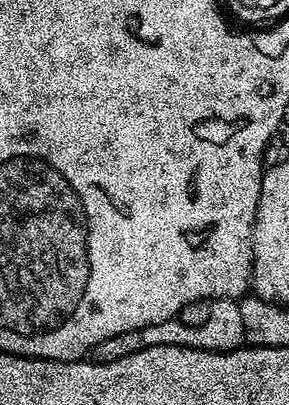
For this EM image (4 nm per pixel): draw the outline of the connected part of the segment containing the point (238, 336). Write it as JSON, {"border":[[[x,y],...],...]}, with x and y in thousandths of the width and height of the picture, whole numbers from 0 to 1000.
{"border":[[[737,738],[727,783],[713,802],[630,802],[619,783],[578,788],[547,802],[505,802],[491,812],[450,812],[450,822],[408,822],[398,832],[367,832],[367,842],[339,842],[311,872],[322,896],[377,896],[408,891],[408,881],[450,881],[450,872],[478,872],[491,862],[522,862],[533,852],[630,852],[657,862],[702,867],[806,867],[848,854],[837,812],[837,763],[817,738]]]}

